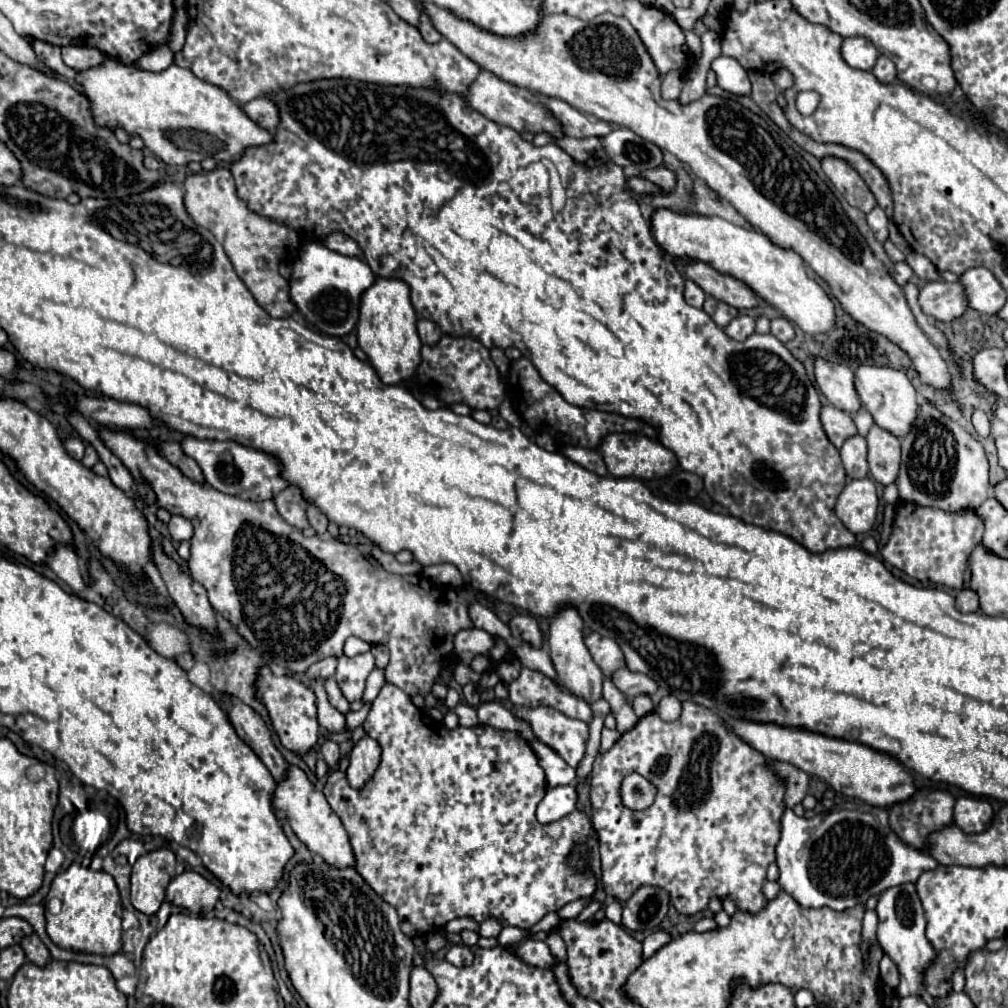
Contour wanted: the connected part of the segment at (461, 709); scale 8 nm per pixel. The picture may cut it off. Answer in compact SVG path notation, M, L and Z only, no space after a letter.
M457 704L455 708L451 708L457 716L459 716L459 722L463 726L477 726L477 712L475 708L467 706L467 704Z

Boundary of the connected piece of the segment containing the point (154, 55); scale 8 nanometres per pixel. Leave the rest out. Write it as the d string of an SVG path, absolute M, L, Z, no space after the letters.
M159 46L147 52L147 56L141 56L137 62L137 68L147 72L163 72L171 64L173 64L173 52L169 50L169 46Z

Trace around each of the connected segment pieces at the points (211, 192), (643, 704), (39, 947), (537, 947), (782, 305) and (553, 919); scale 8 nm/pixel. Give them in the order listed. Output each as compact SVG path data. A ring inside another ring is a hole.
M229 168L191 174L185 180L185 208L195 224L213 232L213 236L223 244L237 276L247 284L257 304L269 316L287 318L295 314L295 306L287 296L287 280L279 274L279 262L287 256L293 260L301 246L301 238L293 228L253 212L247 202L237 196Z
M639 694L639 696L635 696L635 698L633 698L632 705L635 714L637 714L639 718L655 710L655 704L653 704L653 700L651 700L649 696L645 696L645 694Z
M31 934L31 936L25 936L21 940L21 948L25 950L25 956L29 962L37 964L37 966L43 966L47 960L49 960L49 950L45 948L45 944L39 940L39 936Z
M523 940L523 944L519 944L517 948L517 956L537 968L551 968L551 964L555 964L555 958L549 952L549 946L541 940Z
M669 208L653 210L649 230L665 254L685 262L705 262L717 272L745 282L759 298L775 306L775 310L793 320L803 332L819 334L831 330L831 324L835 322L831 298L813 278L807 278L807 268L801 256L797 256L793 250L775 246L765 234L745 230L719 216L677 214Z
M549 912L549 914L547 914L547 916L543 916L543 920L539 920L539 924L535 924L529 932L531 932L531 934L535 934L535 932L539 932L539 930L551 932L559 922L561 922L559 914L557 914L557 912Z

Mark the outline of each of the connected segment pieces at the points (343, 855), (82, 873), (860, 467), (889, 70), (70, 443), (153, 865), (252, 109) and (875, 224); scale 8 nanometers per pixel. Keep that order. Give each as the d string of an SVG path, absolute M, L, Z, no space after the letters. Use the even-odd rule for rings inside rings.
M289 766L289 774L283 782L277 784L275 790L275 800L273 800L275 808L285 810L291 822L293 832L297 834L297 838L319 858L323 858L323 862L327 862L333 868L355 868L355 854L351 852L351 844L349 844L349 836L339 820L339 816L335 816L335 812L331 812L325 796L321 794L321 790L317 790L305 776L303 770Z
M71 864L67 870L59 872L47 894L47 900L59 898L63 908L59 914L45 912L47 918L47 934L59 946L67 950L91 952L101 956L111 956L121 950L123 930L121 930L121 898L115 880L107 872L93 872L91 868L83 868L81 864Z
M855 434L845 440L841 452L841 460L849 478L865 478L869 476L867 470L867 444L865 438Z
M879 56L877 64L873 66L871 72L883 84L893 84L897 80L897 76L895 76L895 64L887 56Z
M69 438L67 442L63 442L65 444L65 450L69 452L69 456L73 456L77 462L81 462L83 460L83 442L79 440L79 438Z
M159 848L141 856L132 868L131 904L143 914L155 914L165 900L165 888L175 876L175 854Z
M259 98L259 100L251 100L251 104L243 104L241 106L243 112L247 112L247 116L251 116L253 120L259 120L259 124L263 124L263 128L271 128L271 132L279 126L281 122L281 114L279 114L279 106L275 100L271 98Z
M875 206L875 208L867 214L867 224L869 224L871 230L875 232L875 238L883 244L883 242L887 240L887 236L889 236L889 220L887 220L883 208Z

